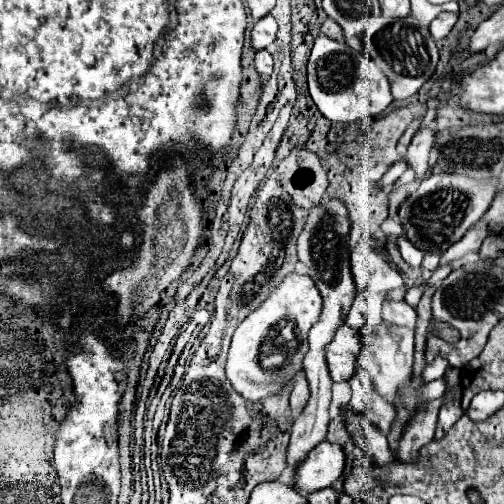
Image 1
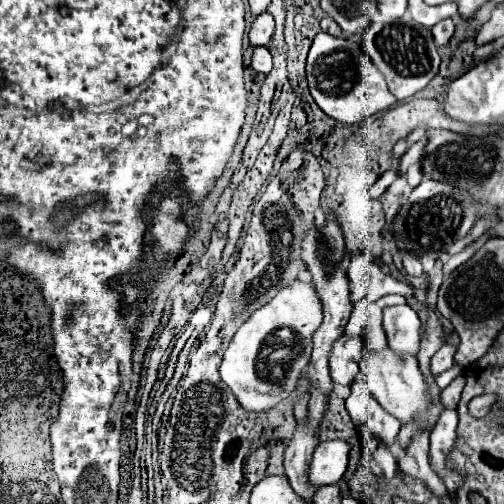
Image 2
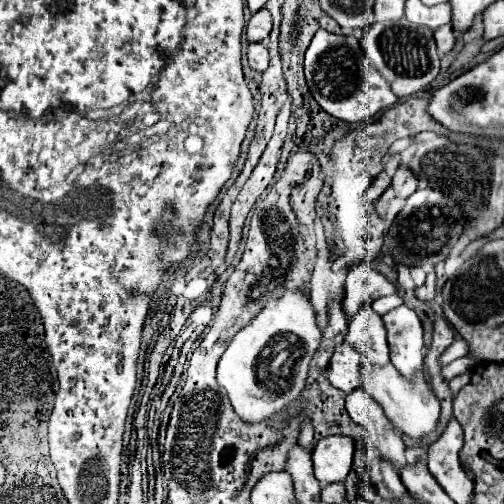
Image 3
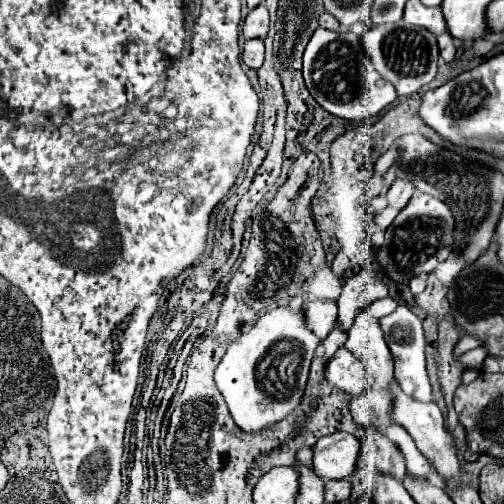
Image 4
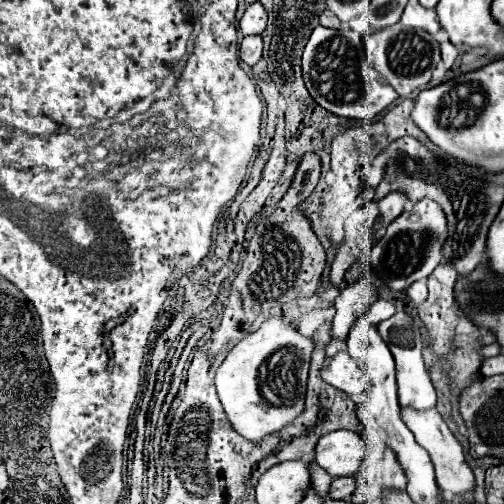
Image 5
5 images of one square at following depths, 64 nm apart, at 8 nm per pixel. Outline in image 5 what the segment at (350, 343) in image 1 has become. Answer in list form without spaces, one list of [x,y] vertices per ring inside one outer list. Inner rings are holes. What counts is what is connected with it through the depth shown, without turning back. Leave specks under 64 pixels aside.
[[[338,352],[336,356],[326,358],[322,378],[350,396],[362,396],[372,388],[368,374],[348,356],[348,352]]]

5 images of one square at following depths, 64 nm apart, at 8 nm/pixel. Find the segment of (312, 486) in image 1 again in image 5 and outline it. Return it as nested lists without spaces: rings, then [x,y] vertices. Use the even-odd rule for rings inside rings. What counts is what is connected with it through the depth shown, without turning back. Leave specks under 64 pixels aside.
[[[336,430],[318,440],[316,462],[332,478],[354,476],[368,452],[364,438],[358,432]]]

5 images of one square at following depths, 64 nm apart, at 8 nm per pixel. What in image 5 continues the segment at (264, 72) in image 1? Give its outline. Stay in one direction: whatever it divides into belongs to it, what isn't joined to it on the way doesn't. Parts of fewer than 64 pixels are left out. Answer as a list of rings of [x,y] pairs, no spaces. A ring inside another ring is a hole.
[[[244,36],[240,42],[240,58],[248,64],[254,66],[262,56],[262,38],[260,36]]]

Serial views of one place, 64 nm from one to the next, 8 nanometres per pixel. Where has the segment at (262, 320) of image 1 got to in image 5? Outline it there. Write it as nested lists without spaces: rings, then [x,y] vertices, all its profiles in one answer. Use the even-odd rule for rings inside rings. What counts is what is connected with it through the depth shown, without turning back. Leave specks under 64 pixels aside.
[[[280,316],[266,320],[254,334],[240,340],[216,372],[216,390],[232,428],[250,442],[280,432],[304,412],[304,392],[312,340],[286,326]]]

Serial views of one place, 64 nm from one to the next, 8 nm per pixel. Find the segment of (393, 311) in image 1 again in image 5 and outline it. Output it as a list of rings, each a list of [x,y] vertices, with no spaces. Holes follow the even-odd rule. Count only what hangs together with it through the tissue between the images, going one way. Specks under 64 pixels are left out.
[[[398,310],[392,318],[378,324],[378,332],[388,344],[394,360],[396,360],[396,384],[398,384],[398,400],[402,408],[416,408],[416,410],[428,410],[436,406],[436,392],[430,382],[428,370],[422,360],[422,336],[420,330],[414,326],[414,320],[404,312]]]

